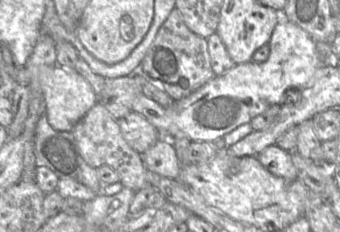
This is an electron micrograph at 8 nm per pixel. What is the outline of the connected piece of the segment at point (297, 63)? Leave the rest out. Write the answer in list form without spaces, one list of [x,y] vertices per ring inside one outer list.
[[[281,19],[269,41],[270,54],[263,63],[235,64],[221,75],[169,107],[140,94],[133,102],[132,111],[142,114],[160,132],[162,137],[187,137],[192,142],[214,142],[217,138],[265,112],[272,105],[283,105],[289,87],[302,89],[322,65],[316,42],[297,25]]]

